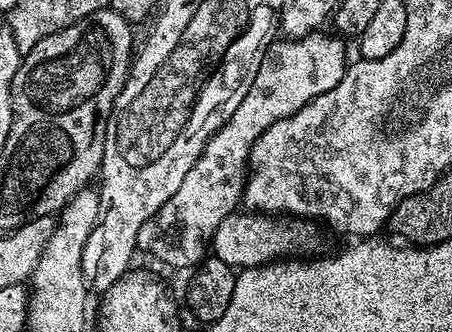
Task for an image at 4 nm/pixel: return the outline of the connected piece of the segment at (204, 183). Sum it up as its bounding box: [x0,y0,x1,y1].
[137,30,347,269]

